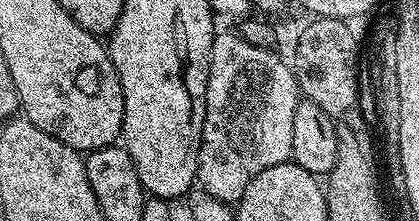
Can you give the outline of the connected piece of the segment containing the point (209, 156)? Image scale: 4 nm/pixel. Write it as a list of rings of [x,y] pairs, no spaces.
[[[224,30],[216,34],[212,42],[204,98],[206,117],[202,125],[196,178],[206,193],[229,205],[239,203],[242,193],[246,193],[246,185],[250,185],[258,173],[292,158],[290,140],[294,137],[294,109],[298,109],[302,96],[291,66],[285,60],[283,63],[275,53],[275,50],[252,45],[239,33],[231,35]]]

